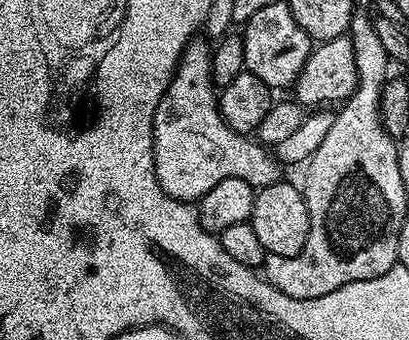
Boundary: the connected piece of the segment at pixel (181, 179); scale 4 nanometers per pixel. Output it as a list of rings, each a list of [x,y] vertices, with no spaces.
[[[192,39],[183,50],[179,68],[161,97],[153,119],[153,161],[157,181],[164,193],[182,203],[195,203],[209,193],[213,185],[221,185],[221,181],[229,177],[241,177],[241,181],[249,181],[256,189],[284,178],[284,168],[264,144],[242,131],[235,131],[223,120],[217,88],[211,80],[212,52],[201,39]]]

